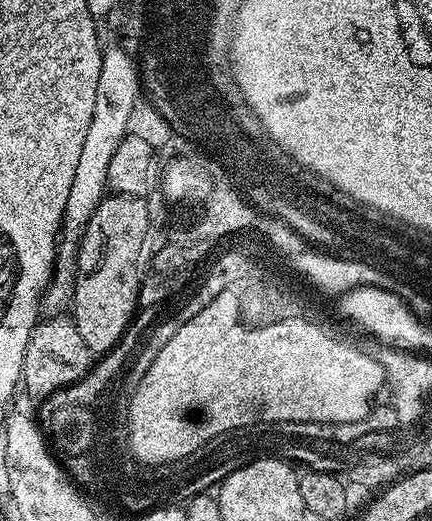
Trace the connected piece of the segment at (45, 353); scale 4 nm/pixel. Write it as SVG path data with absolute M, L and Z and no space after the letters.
M51 315L48 321L40 320L31 330L31 338L25 347L23 356L23 376L26 396L44 399L53 395L58 389L82 379L91 369L93 354L85 347L85 339L81 339L81 331L77 331L74 320L70 316Z

